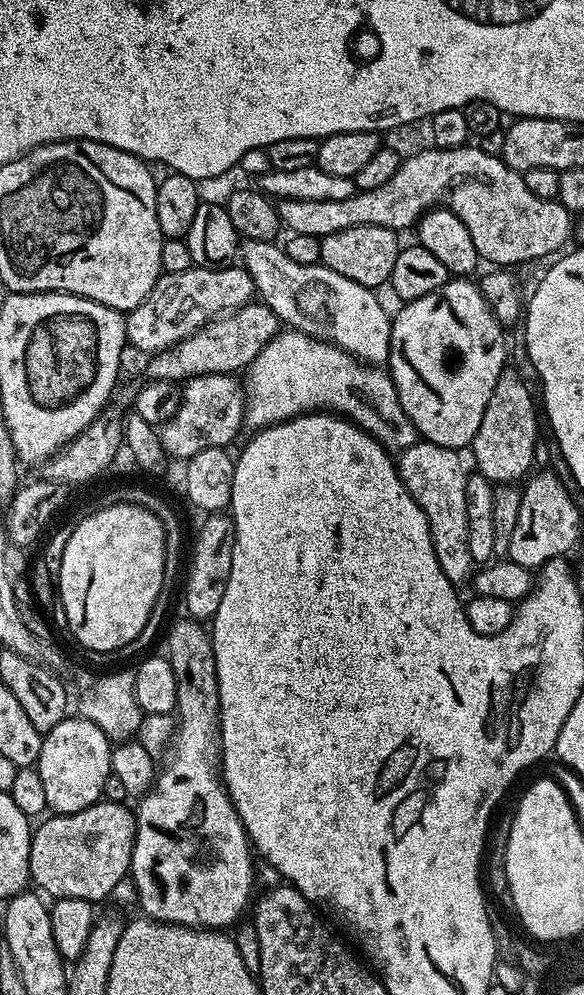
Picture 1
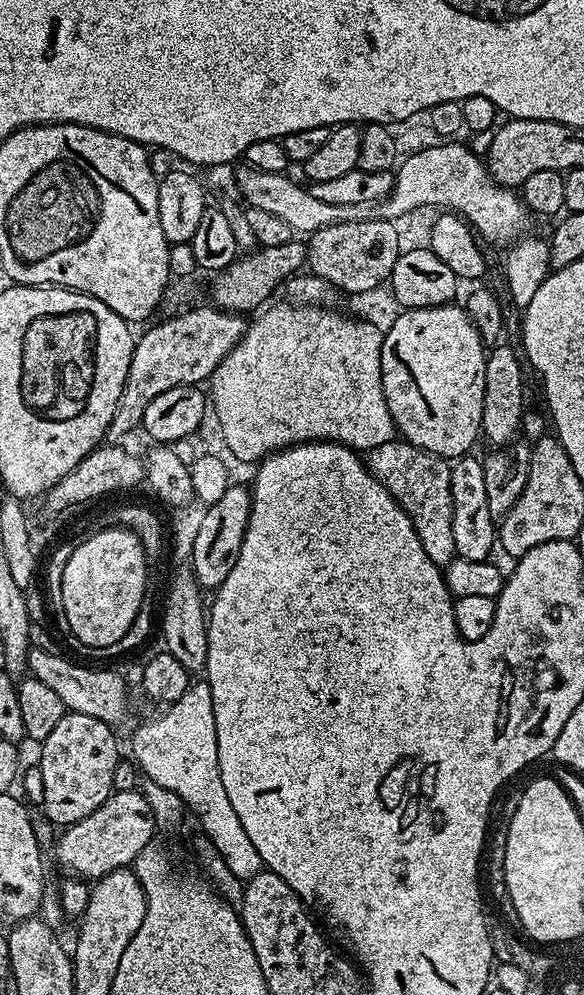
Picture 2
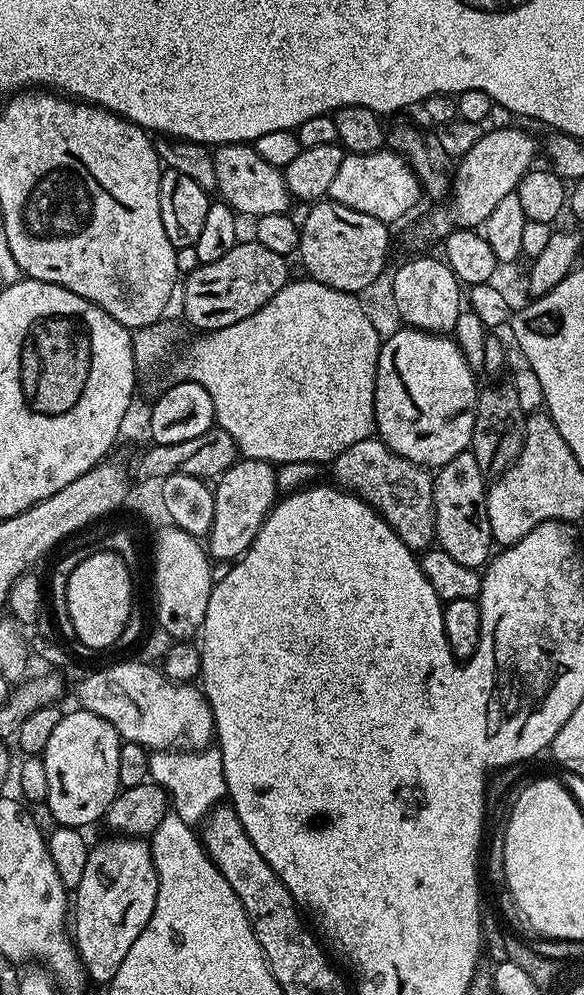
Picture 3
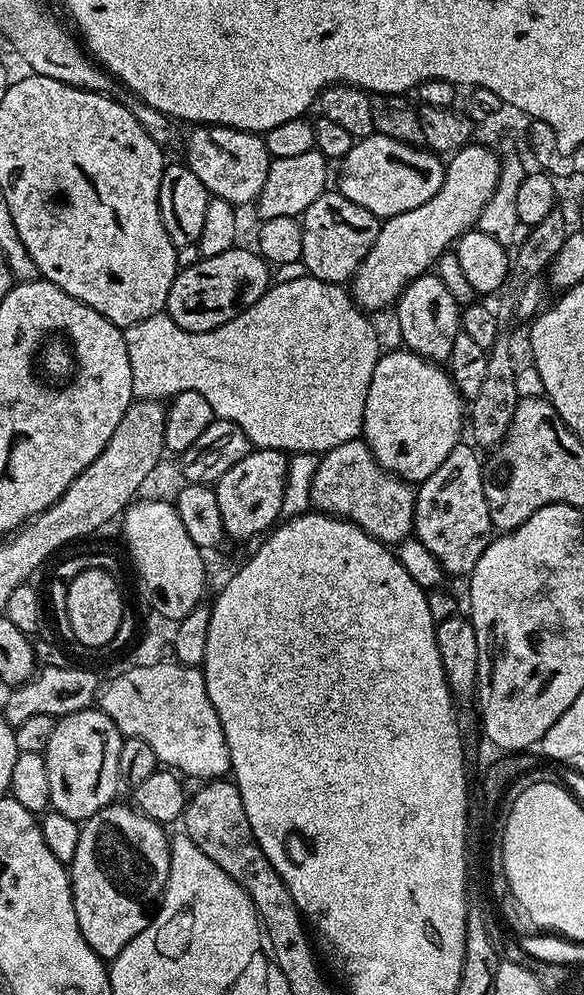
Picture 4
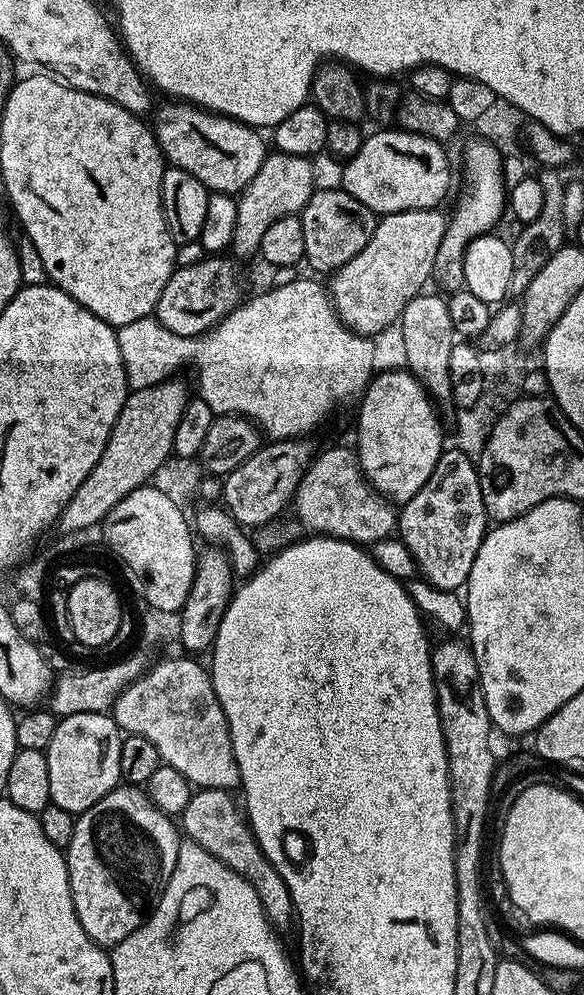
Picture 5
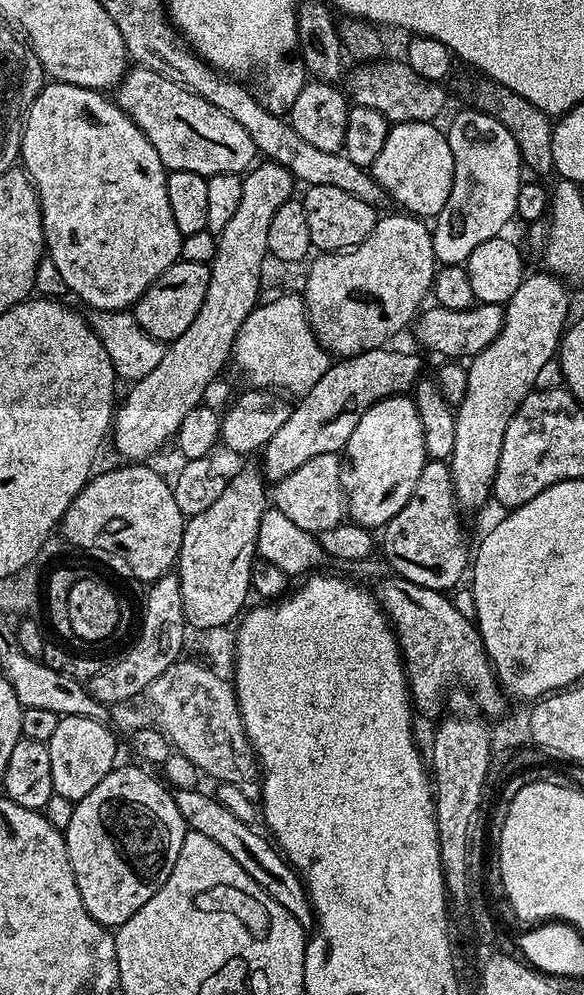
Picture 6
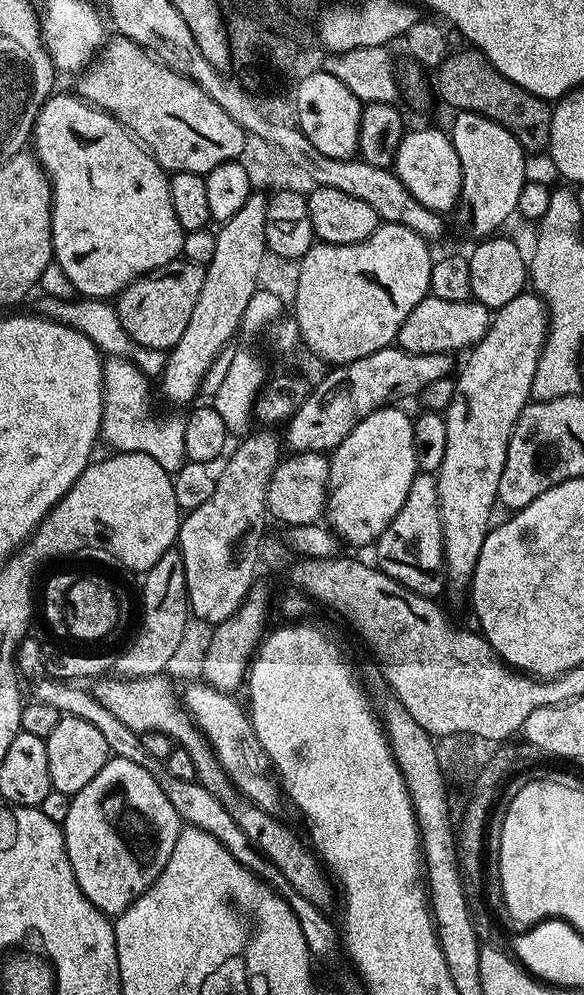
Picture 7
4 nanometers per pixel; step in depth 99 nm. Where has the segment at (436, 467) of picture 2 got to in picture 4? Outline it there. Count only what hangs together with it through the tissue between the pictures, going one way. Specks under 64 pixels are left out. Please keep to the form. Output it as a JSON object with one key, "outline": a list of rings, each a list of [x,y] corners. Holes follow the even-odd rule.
{"outline":[[[357,438],[342,446],[334,446],[334,450],[323,453],[319,457],[320,465],[312,472],[312,485],[308,488],[308,496],[312,499],[311,507],[328,516],[338,516],[357,524],[366,534],[370,534],[383,544],[395,546],[413,535],[414,506],[416,505],[416,488],[407,480],[402,480],[391,472],[384,471],[368,449],[363,439]]]}

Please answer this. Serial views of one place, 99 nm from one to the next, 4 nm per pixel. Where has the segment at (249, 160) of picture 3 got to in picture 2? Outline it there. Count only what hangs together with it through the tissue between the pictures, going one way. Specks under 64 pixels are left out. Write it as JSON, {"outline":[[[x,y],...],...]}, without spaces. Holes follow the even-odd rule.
{"outline":[[[240,166],[240,169],[234,172],[234,183],[238,186],[243,203],[247,207],[267,210],[269,214],[275,214],[278,218],[282,218],[282,222],[286,222],[286,226],[290,226],[296,234],[311,234],[322,230],[322,226],[330,226],[338,222],[373,219],[374,212],[369,205],[334,206],[334,202],[322,202],[319,198],[314,198],[311,187],[303,188],[302,185],[295,184],[290,177],[291,175],[282,172],[270,174],[257,168]]]}

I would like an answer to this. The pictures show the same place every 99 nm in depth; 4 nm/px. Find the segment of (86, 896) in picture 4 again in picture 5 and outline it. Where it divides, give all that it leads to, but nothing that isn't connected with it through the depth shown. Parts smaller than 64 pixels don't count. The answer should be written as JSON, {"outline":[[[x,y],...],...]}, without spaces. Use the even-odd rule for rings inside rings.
{"outline":[[[136,786],[112,788],[110,794],[98,798],[98,802],[90,806],[90,810],[79,813],[75,822],[74,834],[66,849],[66,859],[68,881],[78,922],[82,922],[82,930],[90,934],[95,944],[118,945],[144,923],[150,905],[168,885],[170,874],[174,874],[174,862],[178,862],[181,833],[173,817],[166,815],[148,796],[147,791]]]}

